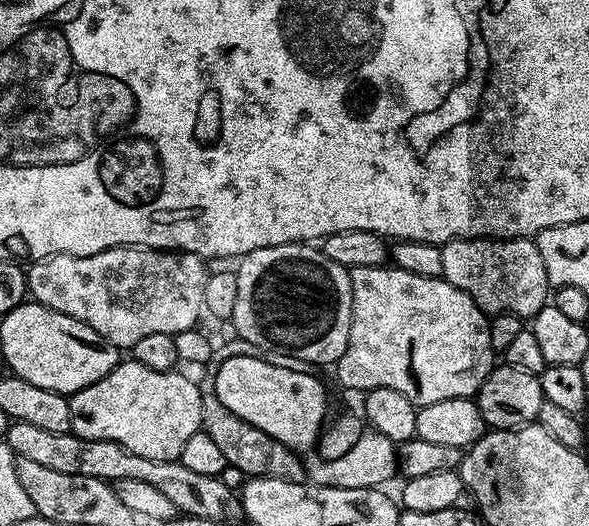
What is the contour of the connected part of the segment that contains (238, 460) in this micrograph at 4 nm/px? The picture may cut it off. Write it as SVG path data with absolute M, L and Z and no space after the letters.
M207 378L199 384L199 393L201 394L201 406L203 407L203 426L202 431L209 434L209 438L213 438L217 442L217 447L221 449L221 454L225 454L228 464L232 464L241 470L244 477L253 476L272 476L273 478L281 478L282 480L296 480L297 473L297 456L298 453L287 448L281 442L277 442L269 434L265 434L261 430L257 430L257 426L253 426L249 422L245 422L241 418L231 416L231 436L222 436L219 433L219 412L223 408L221 398L217 398L215 393L214 379Z

